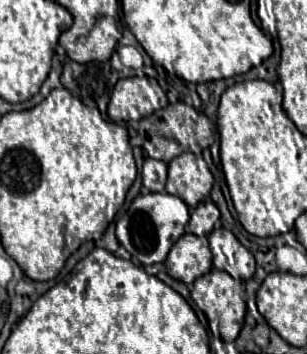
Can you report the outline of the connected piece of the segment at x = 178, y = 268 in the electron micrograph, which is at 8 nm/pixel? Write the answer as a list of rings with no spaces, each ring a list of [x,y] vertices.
[[[185,233],[171,247],[171,251],[165,259],[165,267],[173,279],[179,279],[185,285],[191,285],[197,277],[211,271],[211,267],[213,267],[211,259],[213,259],[213,255],[211,255],[207,237],[197,237],[193,233]]]

